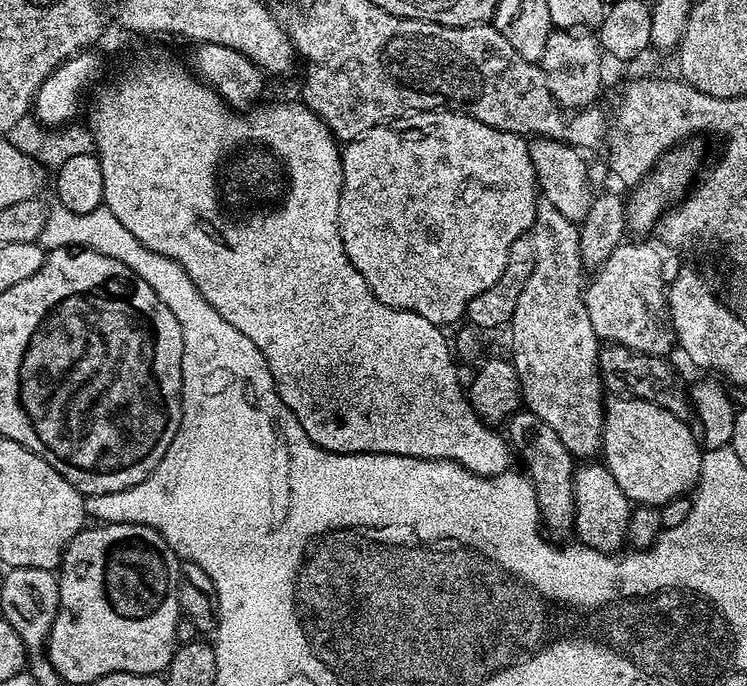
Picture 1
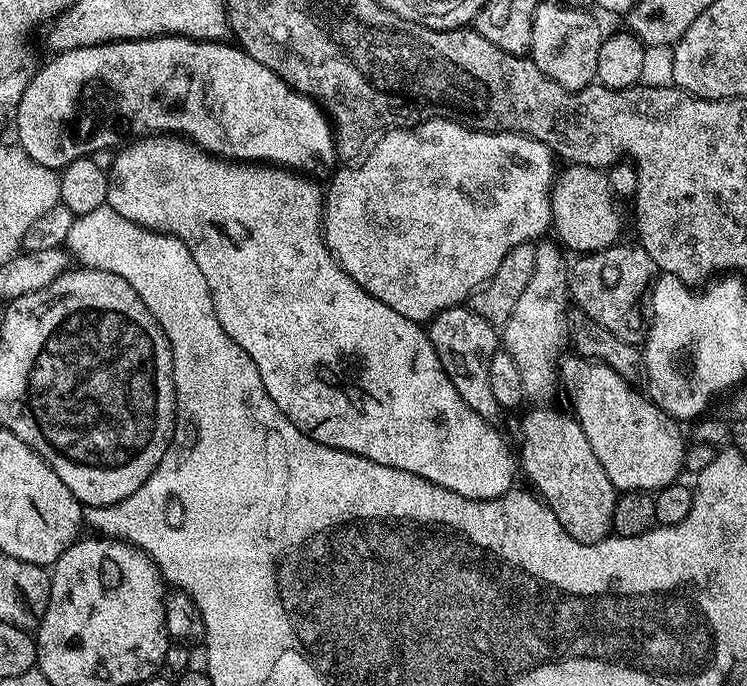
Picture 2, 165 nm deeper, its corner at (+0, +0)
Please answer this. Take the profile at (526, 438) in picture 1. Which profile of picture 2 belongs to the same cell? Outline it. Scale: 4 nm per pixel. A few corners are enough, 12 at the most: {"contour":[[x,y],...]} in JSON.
{"contour":[[457,306],[426,331],[462,402],[483,420],[502,409],[488,369],[494,325]]}

